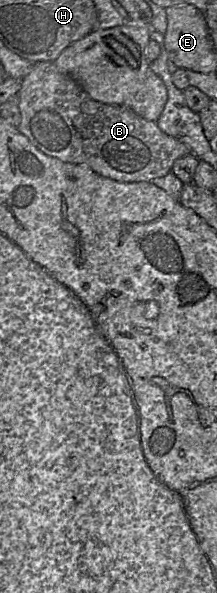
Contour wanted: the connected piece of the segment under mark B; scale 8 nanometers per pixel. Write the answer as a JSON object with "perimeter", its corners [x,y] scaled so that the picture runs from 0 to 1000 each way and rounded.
{"perimeter":[[[184,105],[157,108],[143,121],[97,135],[97,148],[78,162],[88,165],[88,185],[97,192],[97,206],[78,218],[97,226],[120,229],[171,251],[203,260],[263,266],[290,273],[406,280],[461,295],[544,307],[691,307],[696,304],[793,290],[788,287],[806,272],[880,258],[876,250],[862,245],[747,223],[719,206],[668,202],[590,180],[479,175],[424,167],[327,128],[276,121],[244,105]]]}

